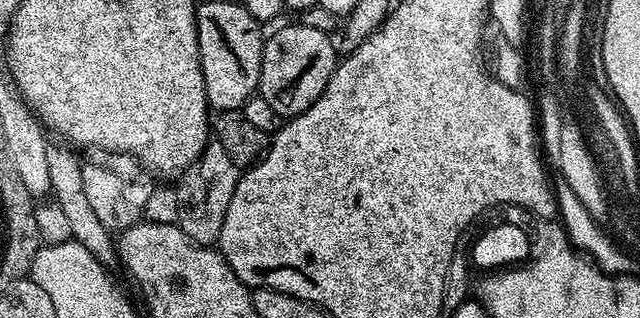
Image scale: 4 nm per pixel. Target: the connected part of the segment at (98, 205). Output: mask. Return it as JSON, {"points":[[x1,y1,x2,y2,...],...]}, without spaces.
{"points":[[112,153,103,156,103,161,86,161,82,167,82,178,84,179,84,192,88,195,88,203,93,213,100,218,100,223,111,231,121,231,137,225,139,221,147,216,146,208,150,205,150,196,154,189,150,186,151,174,143,170,141,164,129,155]]}

